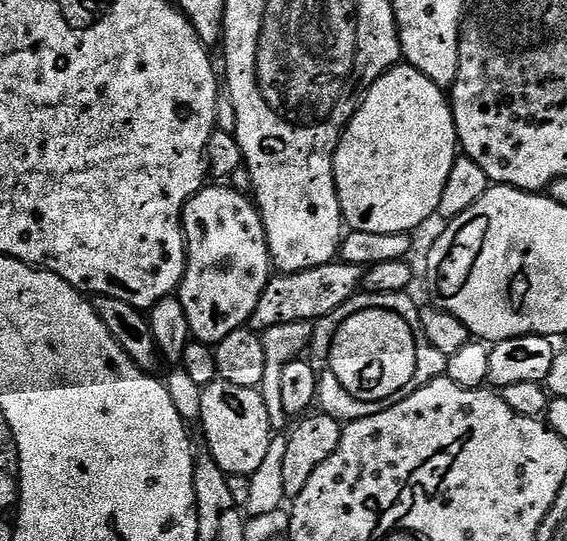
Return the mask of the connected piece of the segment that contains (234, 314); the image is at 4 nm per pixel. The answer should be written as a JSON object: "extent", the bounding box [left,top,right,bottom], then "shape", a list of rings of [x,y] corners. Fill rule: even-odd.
{"extent":[176,183,272,347],"shape":[[[210,183],[184,207],[182,230],[186,236],[186,274],[182,276],[176,296],[182,302],[191,338],[217,347],[223,339],[232,335],[232,331],[243,328],[249,322],[260,295],[270,283],[272,262],[262,216],[247,194],[238,193],[226,183]]]}

